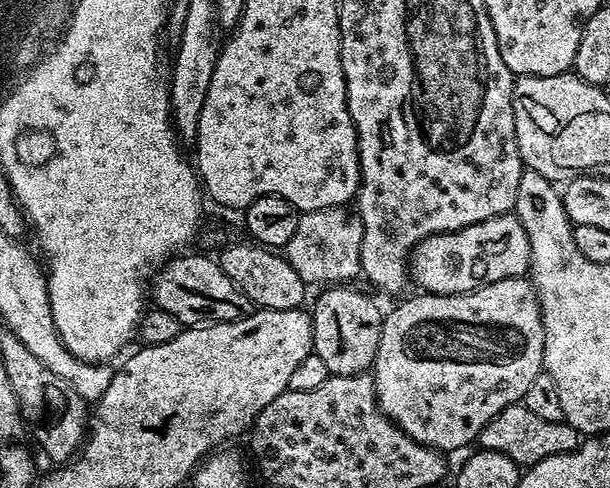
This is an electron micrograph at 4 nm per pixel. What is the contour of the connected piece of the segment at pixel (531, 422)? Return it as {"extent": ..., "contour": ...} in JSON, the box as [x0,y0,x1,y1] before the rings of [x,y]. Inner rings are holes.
{"extent":[478,405,581,469],"contour":[[[522,405],[502,409],[502,413],[498,413],[498,417],[491,419],[482,429],[478,440],[479,446],[483,450],[497,451],[510,457],[510,461],[514,461],[520,469],[530,468],[546,457],[576,451],[581,442],[580,431],[574,429],[569,423],[545,421],[542,417],[530,413],[530,409],[526,409]]]}

